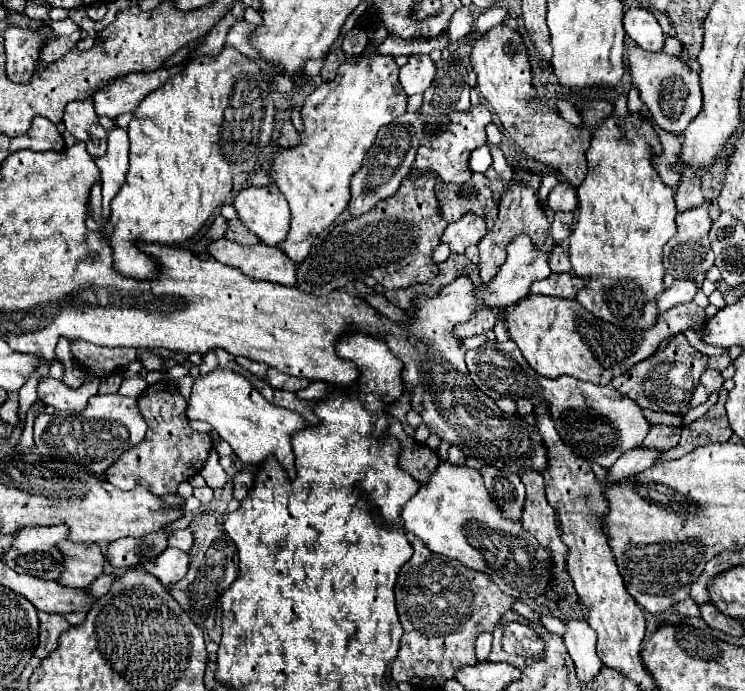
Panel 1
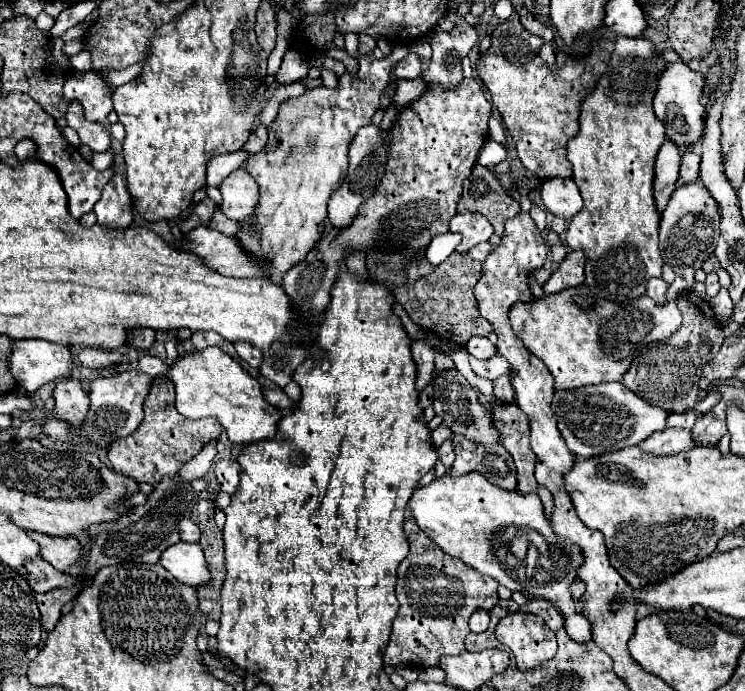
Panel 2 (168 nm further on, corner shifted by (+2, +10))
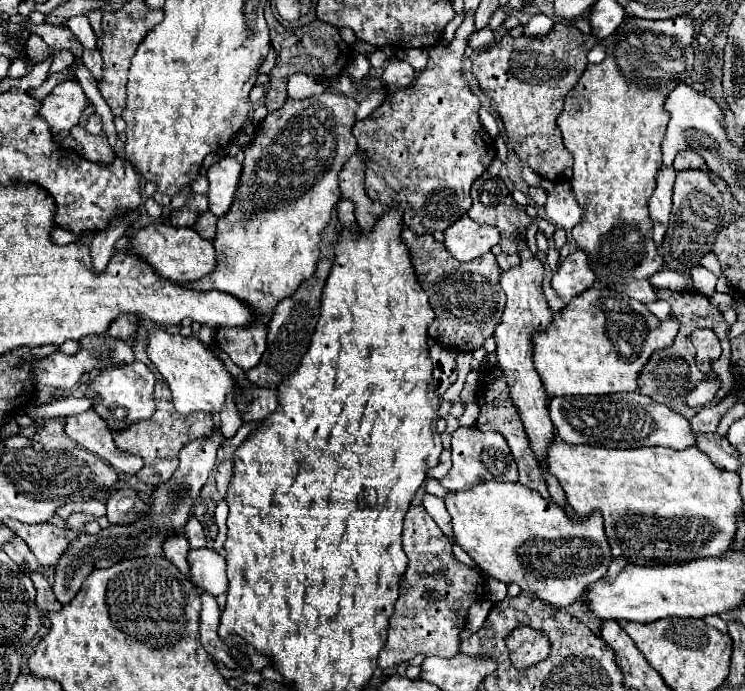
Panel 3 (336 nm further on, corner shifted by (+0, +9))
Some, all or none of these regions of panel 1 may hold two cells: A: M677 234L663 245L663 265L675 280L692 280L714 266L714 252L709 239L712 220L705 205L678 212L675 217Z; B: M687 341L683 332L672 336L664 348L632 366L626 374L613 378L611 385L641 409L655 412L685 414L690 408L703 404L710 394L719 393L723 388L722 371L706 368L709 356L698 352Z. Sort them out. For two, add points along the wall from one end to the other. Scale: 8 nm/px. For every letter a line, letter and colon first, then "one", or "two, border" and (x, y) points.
A: one
B: two, border (706, 368), (700, 374), (697, 385), (692, 391), (689, 404), (679, 412)

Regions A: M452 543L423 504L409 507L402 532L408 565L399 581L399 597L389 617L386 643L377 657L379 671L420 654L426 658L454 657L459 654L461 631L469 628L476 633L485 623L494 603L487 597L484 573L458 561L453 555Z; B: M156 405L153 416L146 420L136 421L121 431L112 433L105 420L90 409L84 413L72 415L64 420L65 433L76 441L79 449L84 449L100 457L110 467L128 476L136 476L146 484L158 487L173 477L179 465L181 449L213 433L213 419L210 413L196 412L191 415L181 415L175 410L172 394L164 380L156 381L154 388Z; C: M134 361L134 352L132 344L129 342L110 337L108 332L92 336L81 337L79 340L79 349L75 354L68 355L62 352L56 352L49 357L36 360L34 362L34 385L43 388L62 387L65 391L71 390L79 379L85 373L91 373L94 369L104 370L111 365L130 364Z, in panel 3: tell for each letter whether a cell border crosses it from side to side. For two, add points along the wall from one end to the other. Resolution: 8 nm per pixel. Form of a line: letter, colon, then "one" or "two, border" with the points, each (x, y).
A: two, border (486, 597), (478, 600), (467, 611), (467, 627)
B: two, border (113, 433), (112, 439), (117, 447), (136, 454), (142, 459), (143, 465), (137, 475)
C: one

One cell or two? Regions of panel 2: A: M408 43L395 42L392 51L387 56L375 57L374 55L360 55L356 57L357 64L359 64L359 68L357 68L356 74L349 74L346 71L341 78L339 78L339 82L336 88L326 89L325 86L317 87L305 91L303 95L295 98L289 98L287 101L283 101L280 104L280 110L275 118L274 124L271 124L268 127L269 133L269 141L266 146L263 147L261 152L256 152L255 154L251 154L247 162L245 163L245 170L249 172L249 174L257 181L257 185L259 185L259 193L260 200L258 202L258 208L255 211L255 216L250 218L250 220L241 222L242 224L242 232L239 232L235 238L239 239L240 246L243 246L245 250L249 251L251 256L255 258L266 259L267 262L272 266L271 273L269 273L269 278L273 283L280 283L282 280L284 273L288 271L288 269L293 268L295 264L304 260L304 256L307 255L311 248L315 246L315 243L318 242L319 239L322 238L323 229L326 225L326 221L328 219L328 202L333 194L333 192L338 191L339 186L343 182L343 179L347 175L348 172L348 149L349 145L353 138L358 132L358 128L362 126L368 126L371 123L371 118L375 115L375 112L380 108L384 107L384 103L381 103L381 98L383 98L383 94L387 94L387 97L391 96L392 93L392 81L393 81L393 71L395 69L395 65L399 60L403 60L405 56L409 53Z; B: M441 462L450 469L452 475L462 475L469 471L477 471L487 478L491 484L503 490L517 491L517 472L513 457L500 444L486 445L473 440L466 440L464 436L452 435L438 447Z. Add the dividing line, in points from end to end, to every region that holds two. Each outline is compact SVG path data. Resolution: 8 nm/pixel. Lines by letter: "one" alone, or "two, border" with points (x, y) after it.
A: one
B: two, border (452, 438), (455, 457), (450, 468)

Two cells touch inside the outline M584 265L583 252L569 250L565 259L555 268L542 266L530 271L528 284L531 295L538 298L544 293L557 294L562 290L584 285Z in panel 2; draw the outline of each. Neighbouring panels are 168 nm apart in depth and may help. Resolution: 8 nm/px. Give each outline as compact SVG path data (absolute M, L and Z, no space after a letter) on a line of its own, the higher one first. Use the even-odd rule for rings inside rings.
M569 250L565 259L558 266L555 266L554 272L543 283L543 292L545 294L557 294L562 290L584 285L584 265L583 252Z
M542 266L539 269L530 271L528 275L528 284L531 295L534 298L540 297L543 292L543 283L549 279L549 276L554 272L554 268L546 268Z

